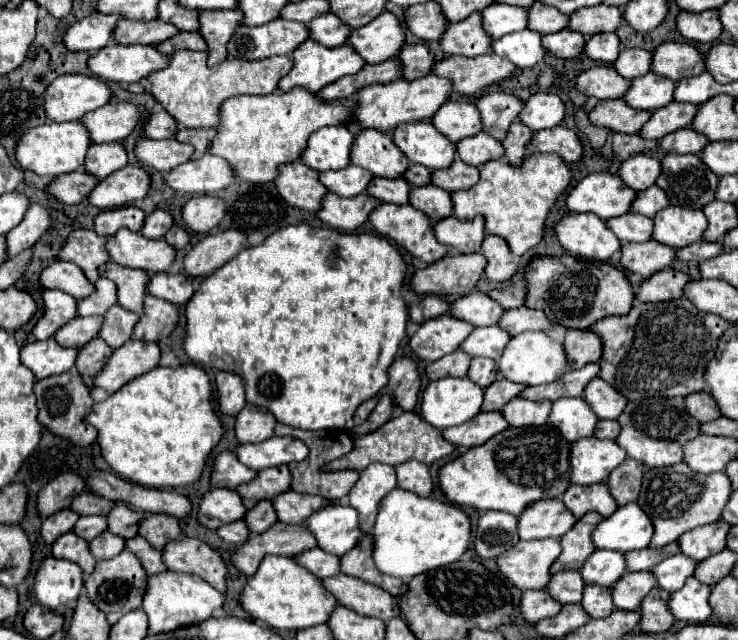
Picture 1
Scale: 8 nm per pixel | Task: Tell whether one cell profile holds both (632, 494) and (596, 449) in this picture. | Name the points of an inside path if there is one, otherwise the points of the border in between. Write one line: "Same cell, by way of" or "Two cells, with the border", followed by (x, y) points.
Two cells, with the border (606, 482), (610, 473), (616, 470), (616, 467), (622, 465), (628, 458)

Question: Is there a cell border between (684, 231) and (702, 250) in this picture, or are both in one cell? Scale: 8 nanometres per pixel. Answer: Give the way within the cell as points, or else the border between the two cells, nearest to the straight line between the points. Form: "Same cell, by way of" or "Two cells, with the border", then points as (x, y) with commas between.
Two cells, with the border (676, 249), (681, 249), (682, 247), (687, 247), (692, 243), (697, 243), (698, 241), (703, 240)

